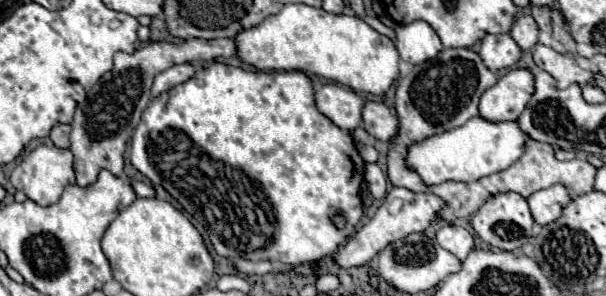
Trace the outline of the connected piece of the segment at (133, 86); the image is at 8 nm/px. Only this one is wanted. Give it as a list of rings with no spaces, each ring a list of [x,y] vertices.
[[[218,38],[218,40],[184,40],[180,44],[170,42],[150,42],[138,48],[134,54],[118,52],[114,56],[112,72],[104,74],[98,84],[94,84],[88,92],[88,106],[78,106],[72,132],[70,132],[70,152],[74,154],[74,172],[76,184],[86,188],[92,186],[98,178],[100,170],[110,170],[114,176],[122,176],[124,168],[124,150],[130,140],[136,124],[140,122],[142,110],[150,104],[150,86],[158,72],[170,68],[172,64],[206,60],[212,62],[216,58],[232,58],[236,56],[238,46],[234,38]]]

